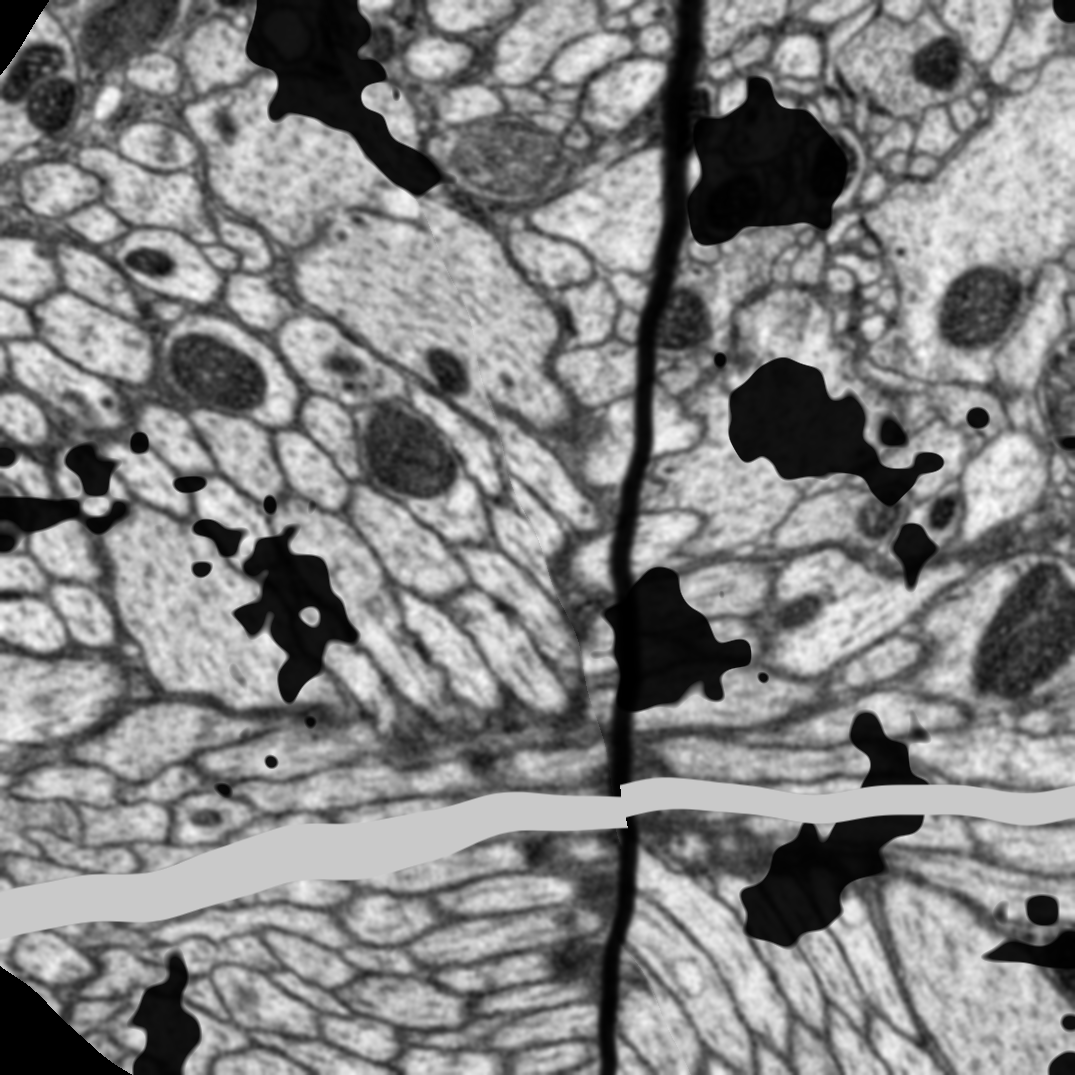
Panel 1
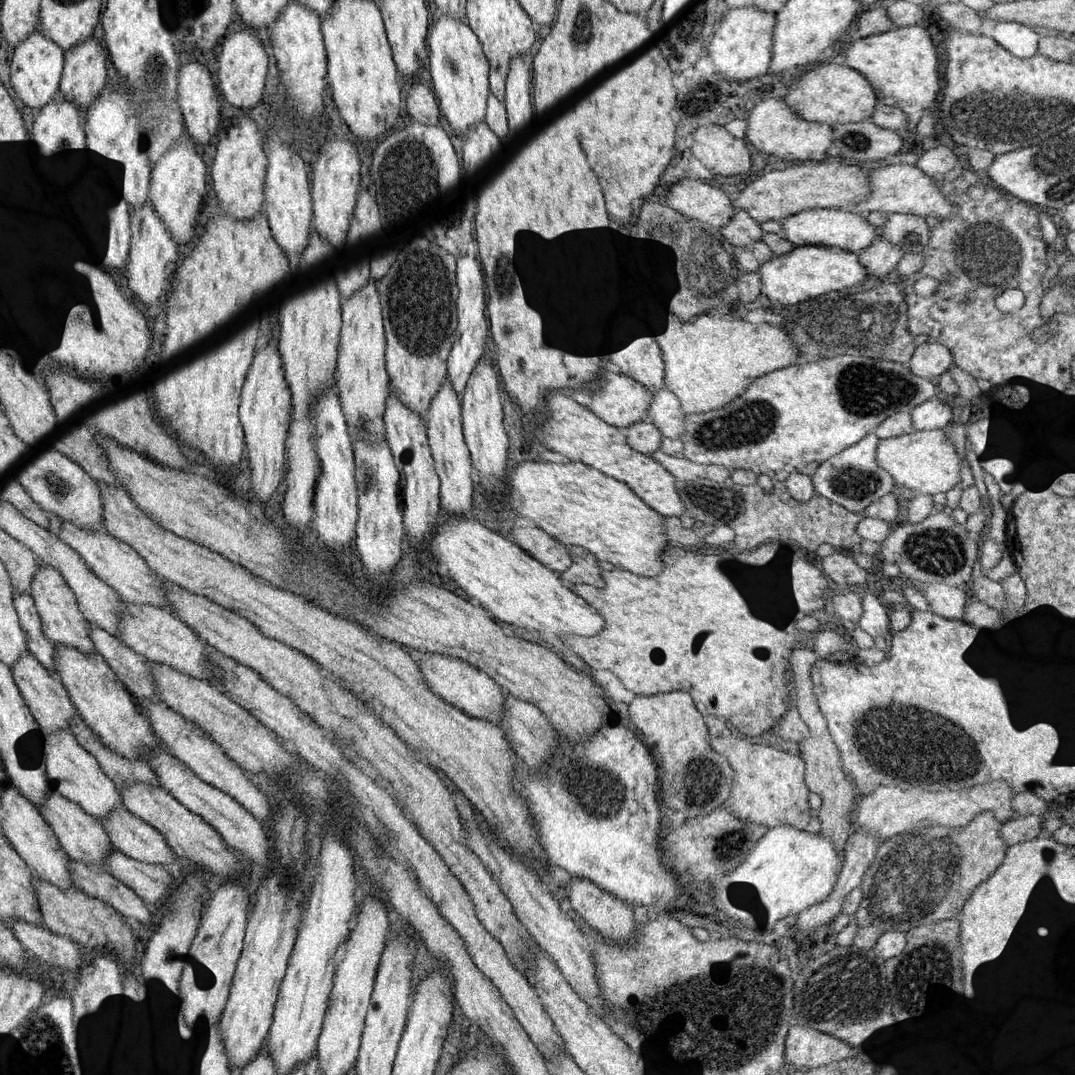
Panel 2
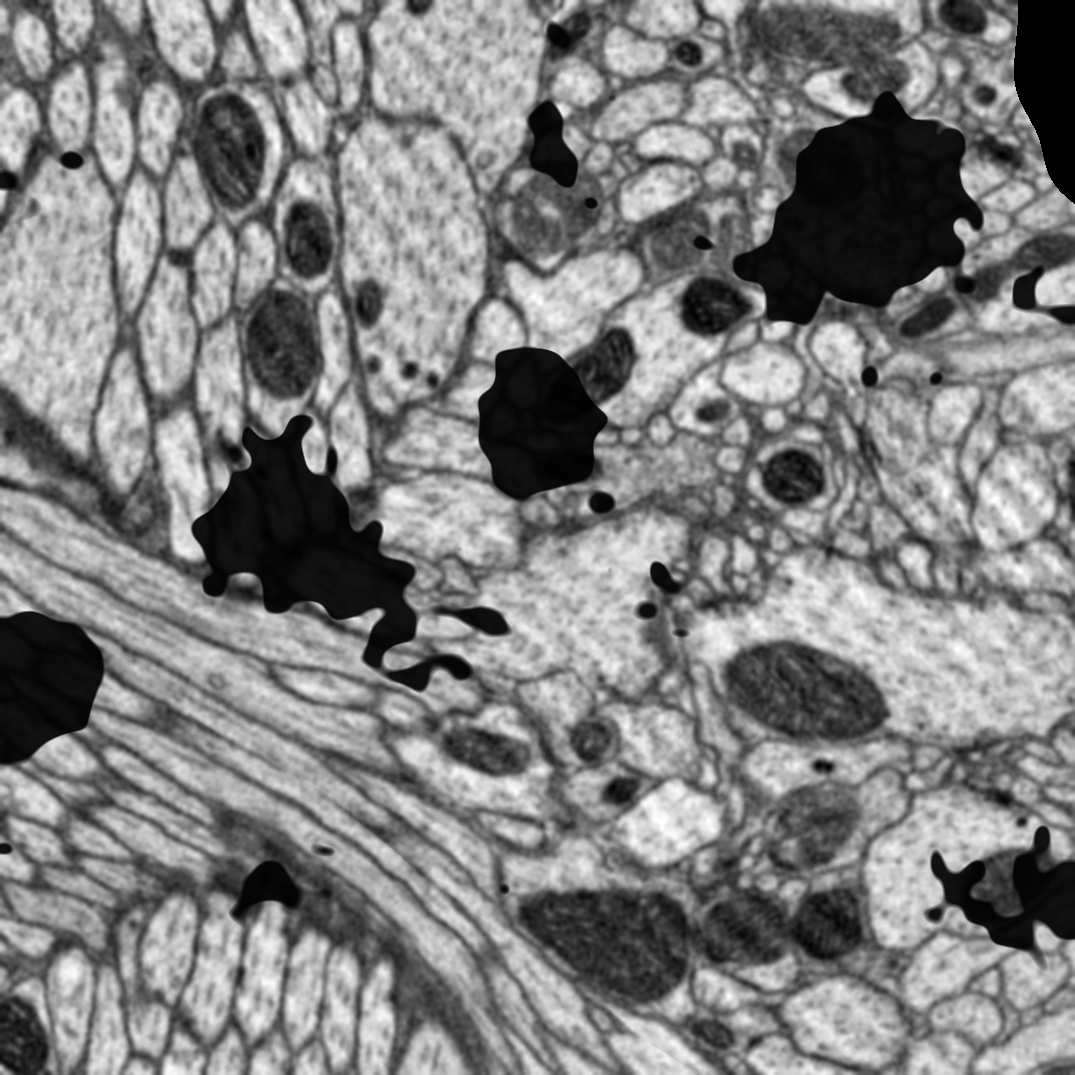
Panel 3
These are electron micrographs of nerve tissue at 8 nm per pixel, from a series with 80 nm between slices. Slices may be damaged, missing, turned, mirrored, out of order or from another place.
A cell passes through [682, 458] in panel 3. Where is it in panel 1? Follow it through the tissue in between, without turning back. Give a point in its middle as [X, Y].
[693, 314]

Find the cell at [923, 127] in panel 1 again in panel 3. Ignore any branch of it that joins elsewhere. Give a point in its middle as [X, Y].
[914, 559]

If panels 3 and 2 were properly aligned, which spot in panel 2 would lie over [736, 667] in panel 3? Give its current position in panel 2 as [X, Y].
[846, 714]

